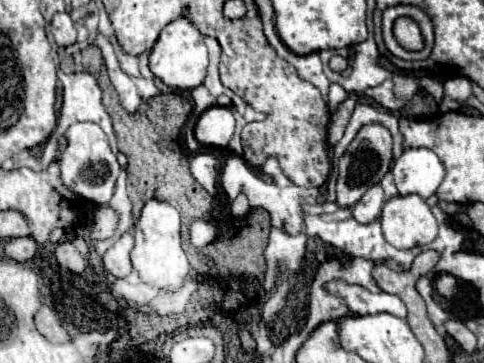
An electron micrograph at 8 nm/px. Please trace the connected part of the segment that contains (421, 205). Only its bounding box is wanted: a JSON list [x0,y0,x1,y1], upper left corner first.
[380,194,438,250]

